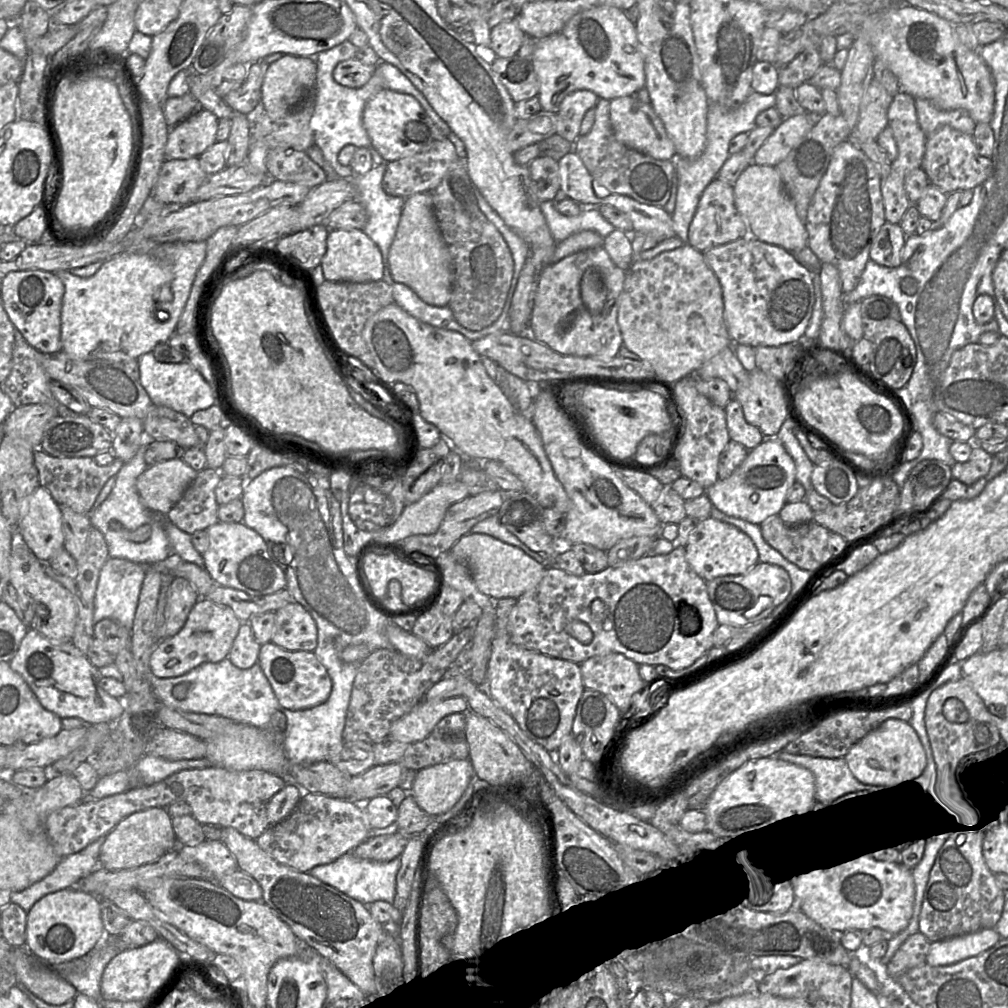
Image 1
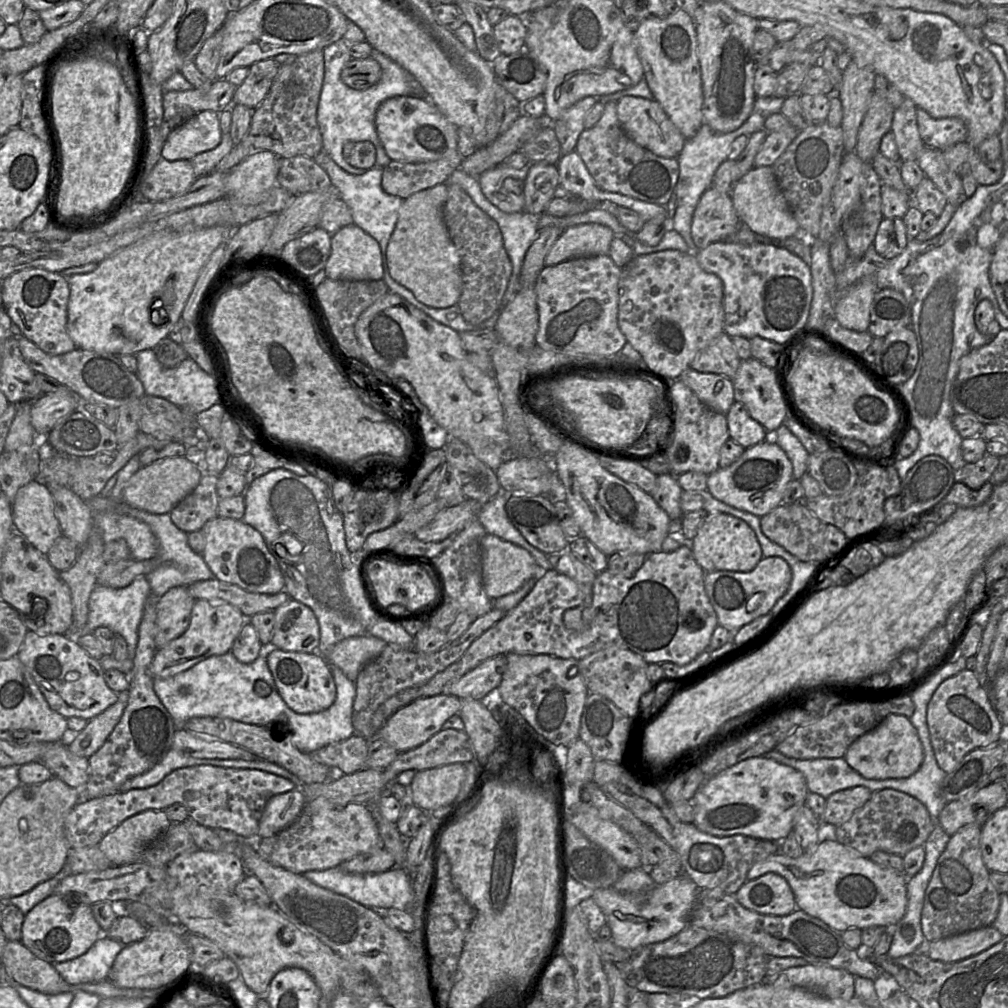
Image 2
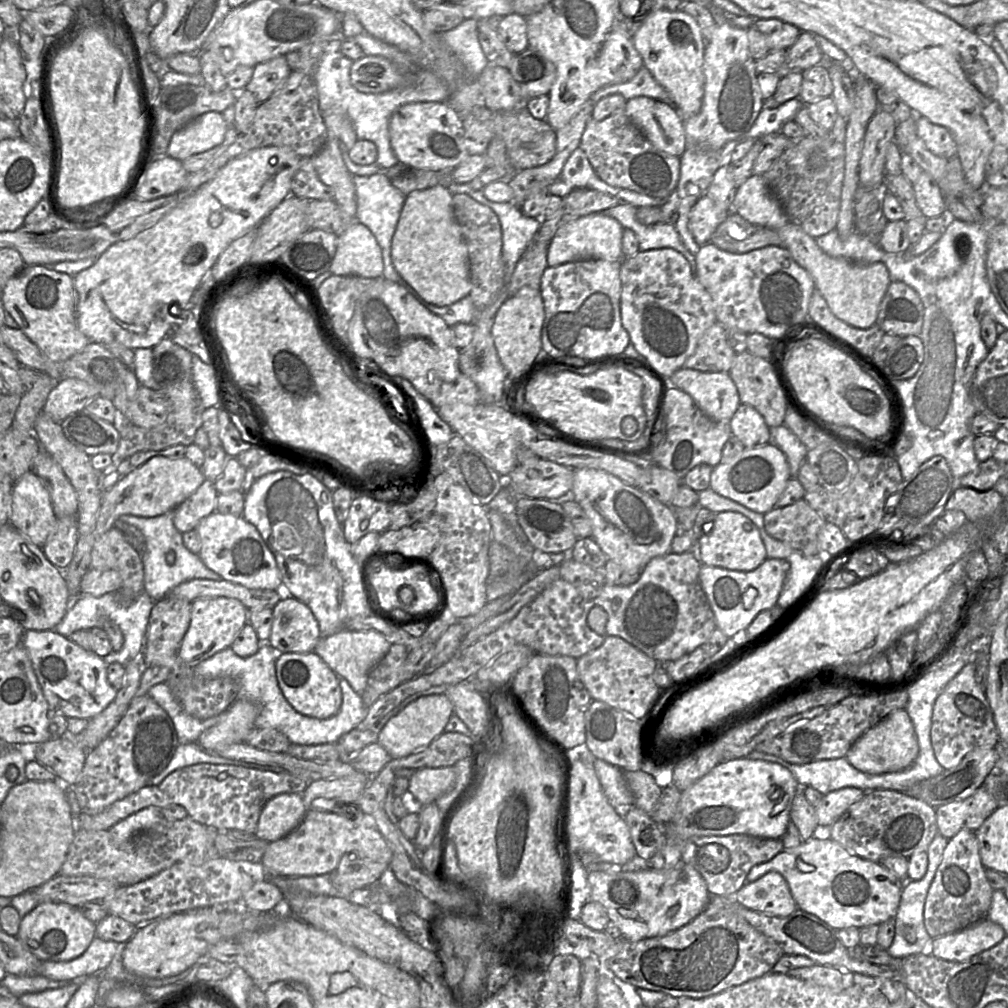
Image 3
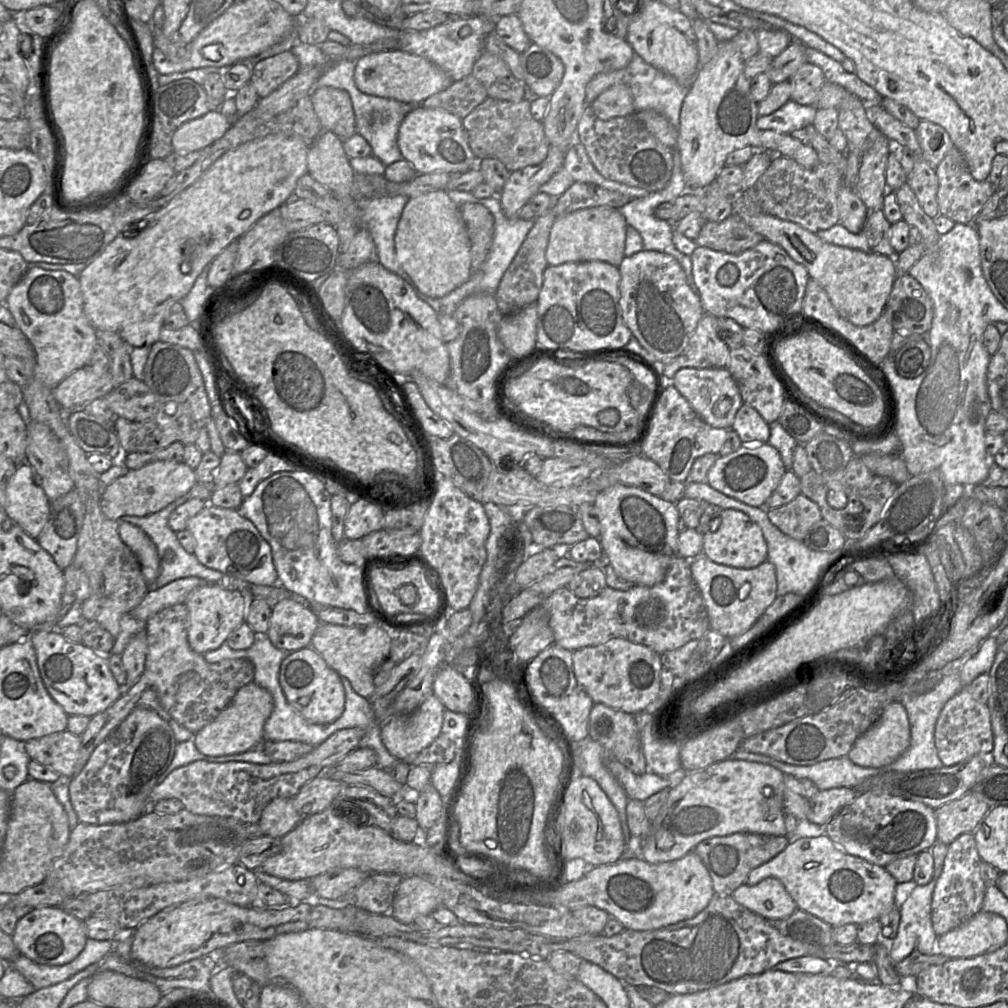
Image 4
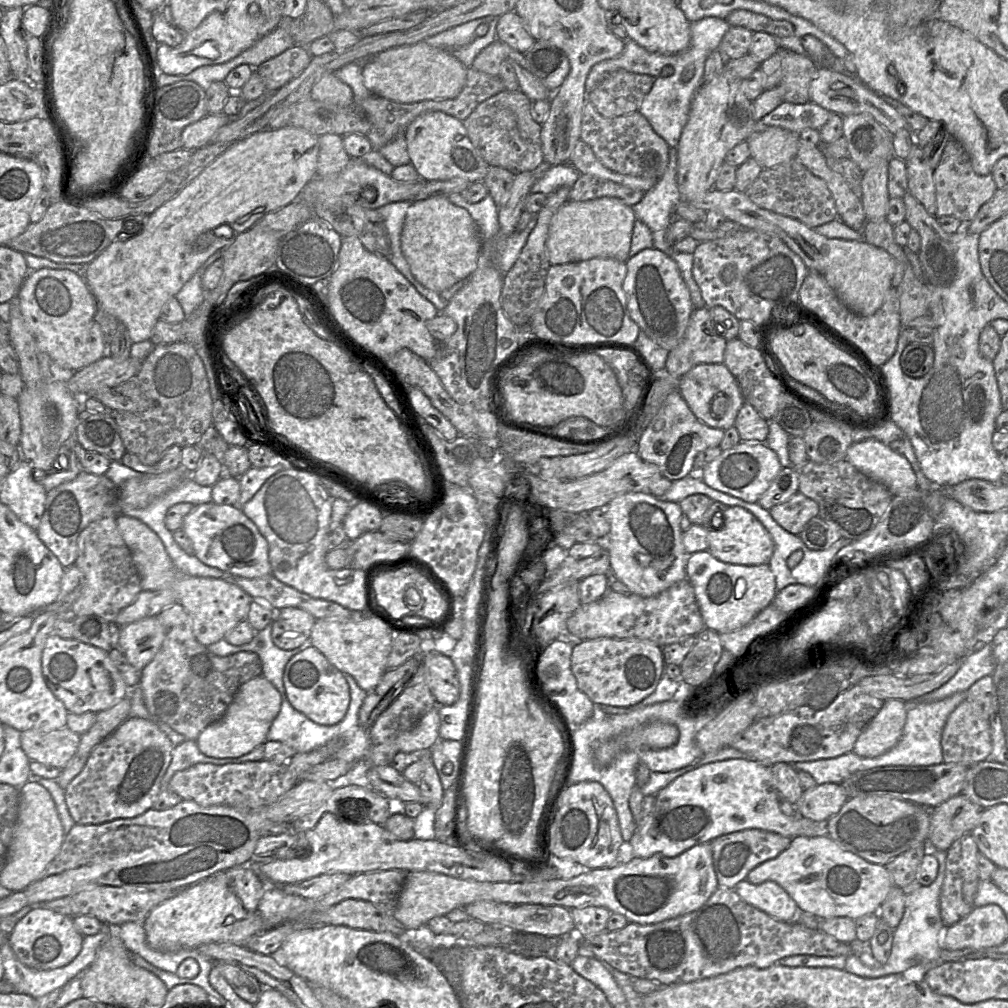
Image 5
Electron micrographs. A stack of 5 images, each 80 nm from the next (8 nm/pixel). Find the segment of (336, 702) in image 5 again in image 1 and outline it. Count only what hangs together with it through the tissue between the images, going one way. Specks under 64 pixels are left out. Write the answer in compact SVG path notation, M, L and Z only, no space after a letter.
M271 641L261 645L258 657L265 676L281 704L289 710L304 710L324 703L331 693L331 678L314 652L289 651Z

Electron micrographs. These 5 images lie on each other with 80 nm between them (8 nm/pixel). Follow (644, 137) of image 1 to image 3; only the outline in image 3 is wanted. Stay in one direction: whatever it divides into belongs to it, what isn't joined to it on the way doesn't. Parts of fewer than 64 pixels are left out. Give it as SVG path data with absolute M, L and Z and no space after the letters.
M641 96L627 100L624 113L658 150L680 157L687 149L683 120L674 106Z

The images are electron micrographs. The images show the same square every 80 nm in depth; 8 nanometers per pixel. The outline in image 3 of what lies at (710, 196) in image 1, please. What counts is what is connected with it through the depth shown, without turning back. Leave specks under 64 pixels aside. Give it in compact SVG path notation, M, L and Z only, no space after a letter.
M701 195L692 207L688 218L688 229L694 241L699 246L708 243L717 227L729 214L729 210L718 206L709 196Z

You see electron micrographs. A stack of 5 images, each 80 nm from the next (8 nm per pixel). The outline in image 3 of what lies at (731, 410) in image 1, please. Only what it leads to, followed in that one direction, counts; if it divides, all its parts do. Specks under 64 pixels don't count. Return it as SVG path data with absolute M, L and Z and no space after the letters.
M740 404L729 424L732 435L745 448L760 447L770 441L770 428L763 416L751 405Z

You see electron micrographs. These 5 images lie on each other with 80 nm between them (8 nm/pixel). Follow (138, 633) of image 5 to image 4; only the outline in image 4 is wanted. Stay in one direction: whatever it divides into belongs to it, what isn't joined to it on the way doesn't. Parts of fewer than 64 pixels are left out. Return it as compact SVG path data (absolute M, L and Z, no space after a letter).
M142 632L131 638L120 655L126 671L126 682L122 688L122 693L134 686L143 674L147 651L146 635L145 632Z

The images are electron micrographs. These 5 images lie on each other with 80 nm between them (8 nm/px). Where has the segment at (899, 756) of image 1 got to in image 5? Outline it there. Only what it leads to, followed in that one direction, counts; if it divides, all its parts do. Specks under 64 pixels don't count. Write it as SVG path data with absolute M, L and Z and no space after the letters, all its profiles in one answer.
M898 699L886 700L877 715L862 730L852 751L866 758L884 754L900 740L906 716L906 702Z

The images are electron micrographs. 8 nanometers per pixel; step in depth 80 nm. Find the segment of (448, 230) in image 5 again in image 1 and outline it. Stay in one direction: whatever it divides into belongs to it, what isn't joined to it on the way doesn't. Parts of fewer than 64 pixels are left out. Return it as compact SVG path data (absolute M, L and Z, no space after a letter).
M432 191L415 193L405 200L395 238L388 253L391 277L411 288L425 303L444 307L452 294L452 259L434 213Z

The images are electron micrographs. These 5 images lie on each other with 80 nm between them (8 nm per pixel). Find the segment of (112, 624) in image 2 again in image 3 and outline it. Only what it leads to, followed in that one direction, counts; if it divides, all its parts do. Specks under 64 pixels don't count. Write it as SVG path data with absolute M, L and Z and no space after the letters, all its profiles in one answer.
M142 592L131 603L122 602L117 593L106 593L100 597L81 594L74 603L71 603L65 616L53 631L68 638L78 630L89 631L94 627L101 628L105 621L112 621L121 630L124 644L121 650L111 651L103 660L106 665L119 663L124 666L130 660L138 659L143 652L149 615L154 603L155 601L145 592Z

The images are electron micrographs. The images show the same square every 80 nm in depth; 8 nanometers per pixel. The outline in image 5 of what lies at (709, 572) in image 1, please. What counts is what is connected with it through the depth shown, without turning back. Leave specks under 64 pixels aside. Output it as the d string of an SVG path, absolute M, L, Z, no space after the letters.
M739 506L724 511L724 525L707 533L708 551L718 560L737 565L769 564L774 552L774 542L762 523L749 511Z

